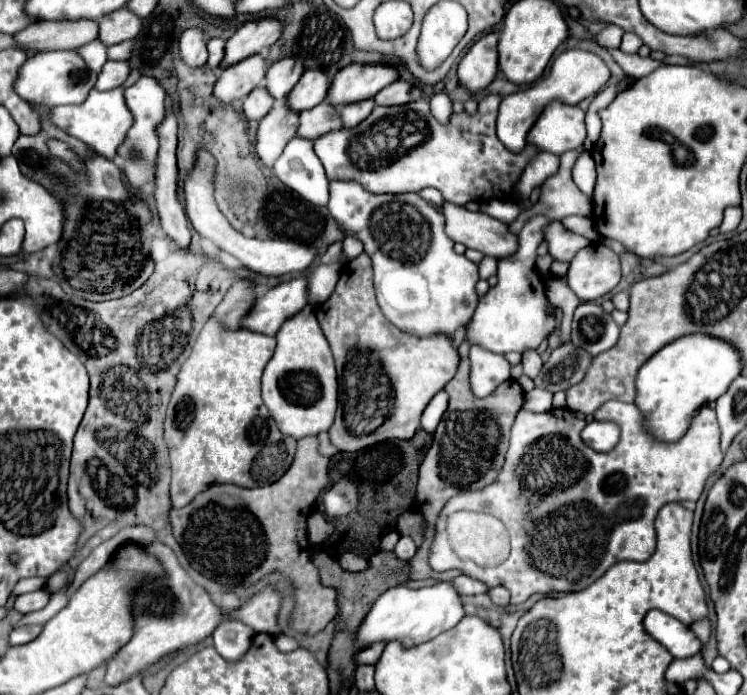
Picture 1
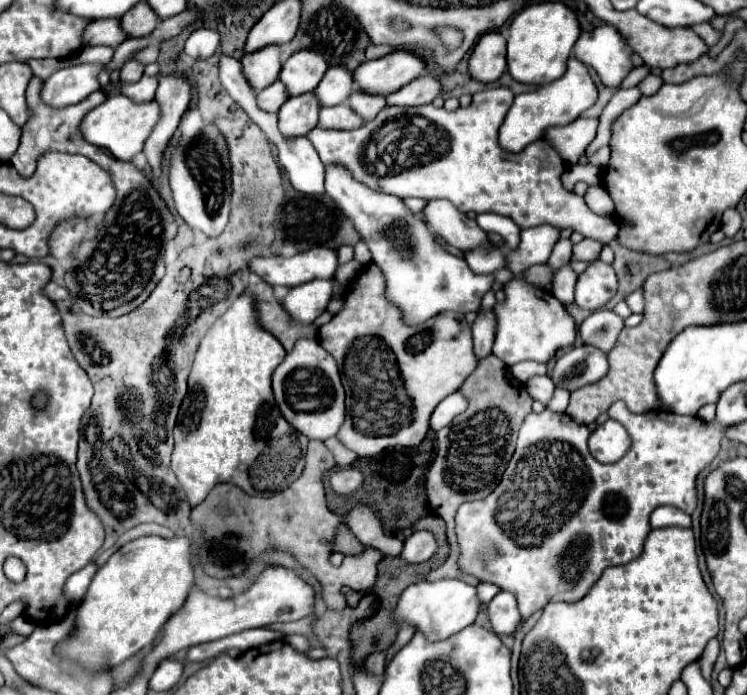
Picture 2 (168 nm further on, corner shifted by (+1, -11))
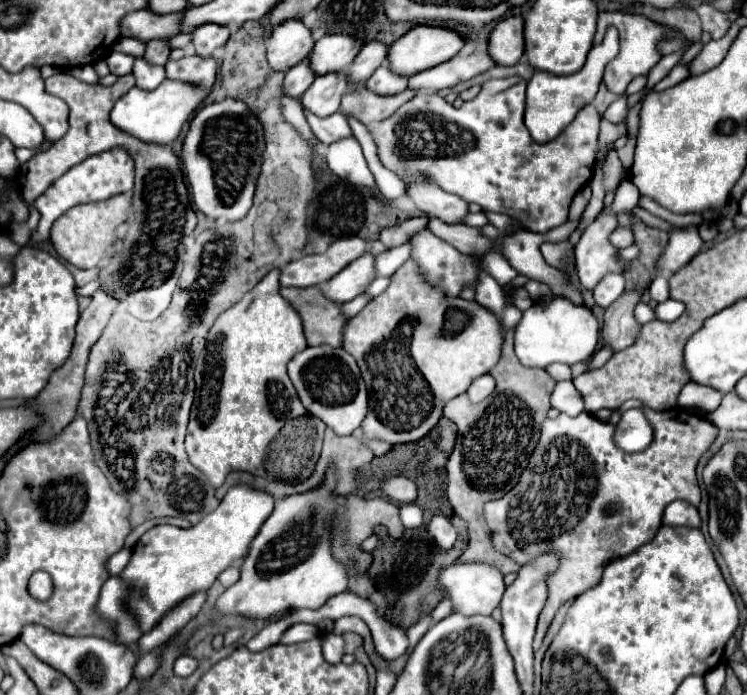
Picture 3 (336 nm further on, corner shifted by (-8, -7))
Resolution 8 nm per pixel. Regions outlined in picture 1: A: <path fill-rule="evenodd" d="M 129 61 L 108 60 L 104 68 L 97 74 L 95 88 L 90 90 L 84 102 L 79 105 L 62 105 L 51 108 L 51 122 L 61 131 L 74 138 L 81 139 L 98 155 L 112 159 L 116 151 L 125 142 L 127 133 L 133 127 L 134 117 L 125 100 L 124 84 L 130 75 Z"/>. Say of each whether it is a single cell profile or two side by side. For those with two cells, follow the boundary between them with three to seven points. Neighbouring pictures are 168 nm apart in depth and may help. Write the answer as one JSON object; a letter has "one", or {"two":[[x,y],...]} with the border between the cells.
{"A":{"two":[[122,86],[117,86],[110,90],[94,88]]}}

